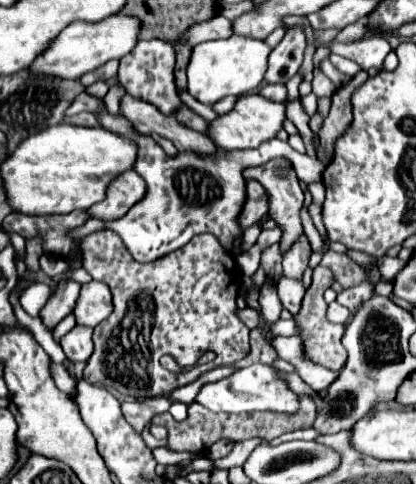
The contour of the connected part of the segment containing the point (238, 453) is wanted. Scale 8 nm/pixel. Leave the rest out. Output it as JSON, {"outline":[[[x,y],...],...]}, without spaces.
{"outline":[[[250,438],[250,440],[242,440],[242,442],[236,442],[234,450],[222,458],[222,460],[216,460],[214,462],[214,468],[232,468],[232,466],[242,466],[242,462],[246,462],[246,458],[250,456],[250,452],[264,444],[264,438]]]}

